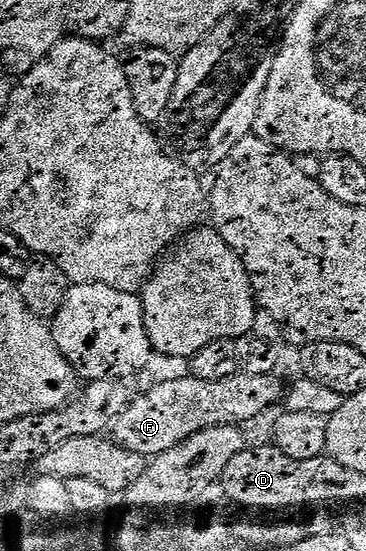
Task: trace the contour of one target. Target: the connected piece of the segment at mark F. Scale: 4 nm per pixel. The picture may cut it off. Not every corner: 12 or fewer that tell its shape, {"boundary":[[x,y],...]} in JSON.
{"boundary":[[276,372],[138,392],[112,440],[152,459],[278,408]]}

